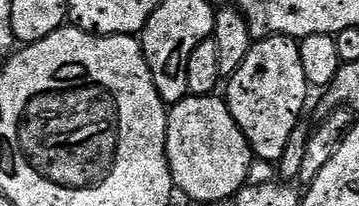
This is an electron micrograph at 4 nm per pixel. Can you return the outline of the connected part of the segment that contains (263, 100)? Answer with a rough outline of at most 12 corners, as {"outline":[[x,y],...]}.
{"outline":[[256,40],[225,100],[258,160],[278,163],[308,108],[298,44]]}

